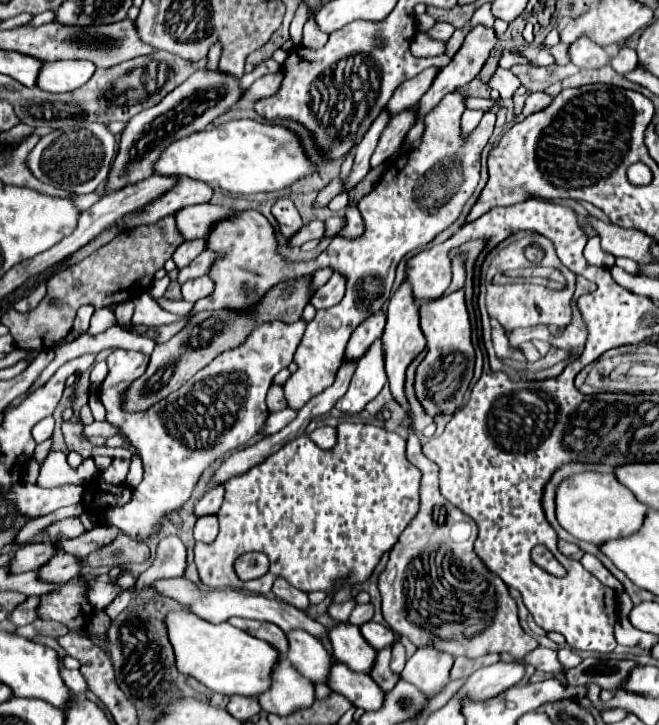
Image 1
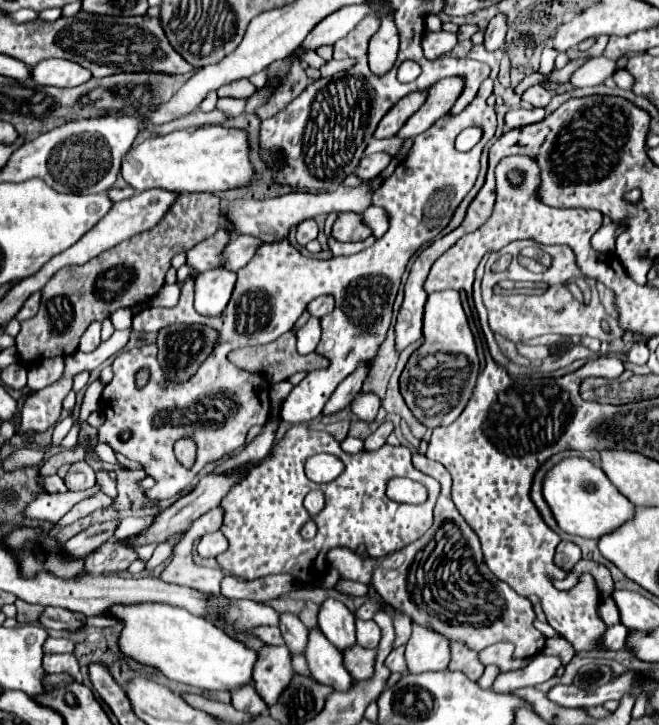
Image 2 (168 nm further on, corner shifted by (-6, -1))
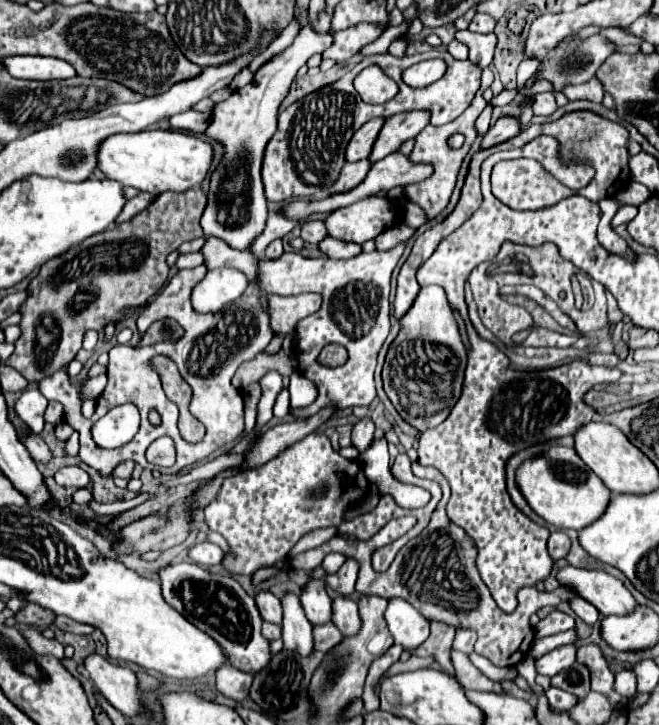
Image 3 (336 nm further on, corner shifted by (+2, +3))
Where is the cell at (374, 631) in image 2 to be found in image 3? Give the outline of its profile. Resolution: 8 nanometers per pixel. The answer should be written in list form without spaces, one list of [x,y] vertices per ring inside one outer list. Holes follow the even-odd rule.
[[[336,598],[334,600],[334,616],[332,616],[334,626],[344,634],[344,636],[356,636],[362,628],[360,616],[358,616],[358,606],[350,598]]]

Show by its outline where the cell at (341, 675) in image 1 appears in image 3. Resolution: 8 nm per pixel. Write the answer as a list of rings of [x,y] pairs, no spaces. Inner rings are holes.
[[[286,594],[282,606],[284,606],[284,622],[282,622],[284,648],[300,656],[310,656],[314,652],[312,622],[306,618],[300,600],[294,594]]]

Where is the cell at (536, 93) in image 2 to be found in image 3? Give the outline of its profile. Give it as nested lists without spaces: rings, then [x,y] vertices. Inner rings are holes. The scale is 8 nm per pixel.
[[[542,92],[542,94],[534,94],[532,96],[532,110],[534,114],[540,114],[540,116],[548,116],[556,110],[556,100],[550,92]]]

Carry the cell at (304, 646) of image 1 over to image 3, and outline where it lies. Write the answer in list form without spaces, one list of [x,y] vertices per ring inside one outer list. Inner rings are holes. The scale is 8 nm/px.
[[[272,592],[256,594],[256,606],[260,610],[262,620],[268,620],[272,624],[282,626],[282,602]]]

